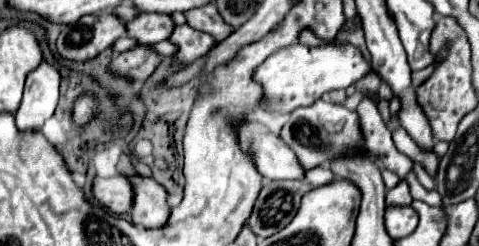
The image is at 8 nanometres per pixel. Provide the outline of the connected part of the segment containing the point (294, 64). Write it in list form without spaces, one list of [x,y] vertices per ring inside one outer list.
[[[294,43],[286,49],[280,49],[272,57],[268,57],[256,71],[254,79],[264,87],[264,105],[270,111],[290,113],[298,107],[308,107],[318,101],[324,93],[334,89],[346,89],[372,73],[372,65],[364,59],[358,47],[346,43],[324,43],[320,47],[308,47],[302,43]]]

